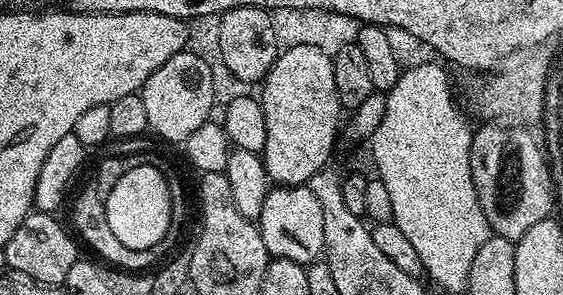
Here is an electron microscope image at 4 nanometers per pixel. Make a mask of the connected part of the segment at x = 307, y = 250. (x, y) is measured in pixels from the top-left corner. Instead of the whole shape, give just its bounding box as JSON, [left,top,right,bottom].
[257,186,324,265]

